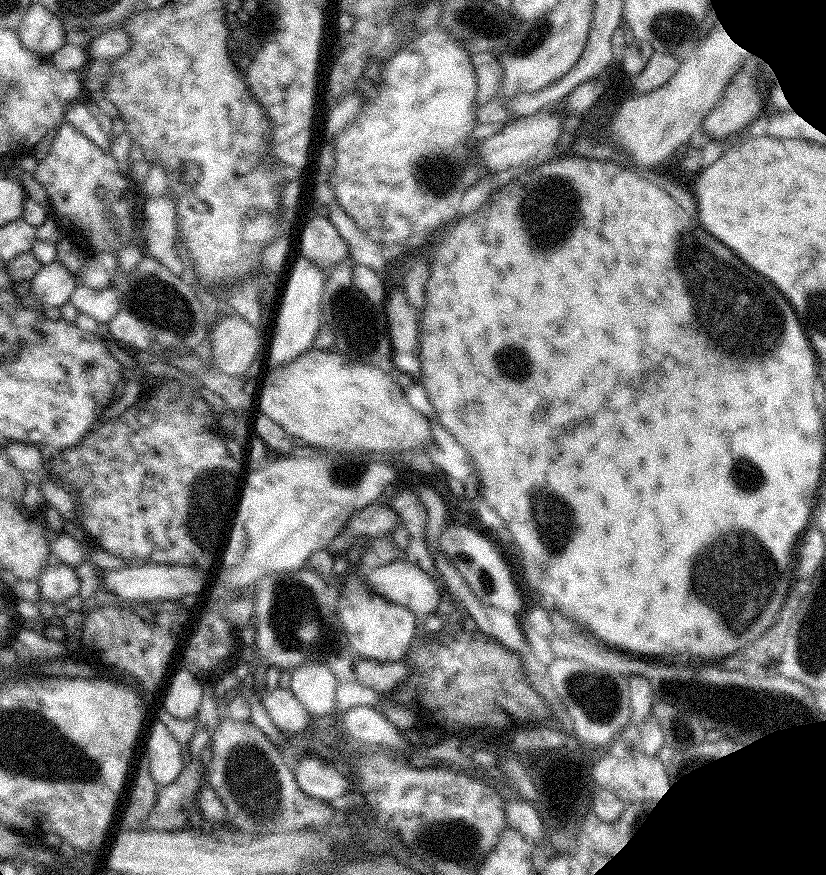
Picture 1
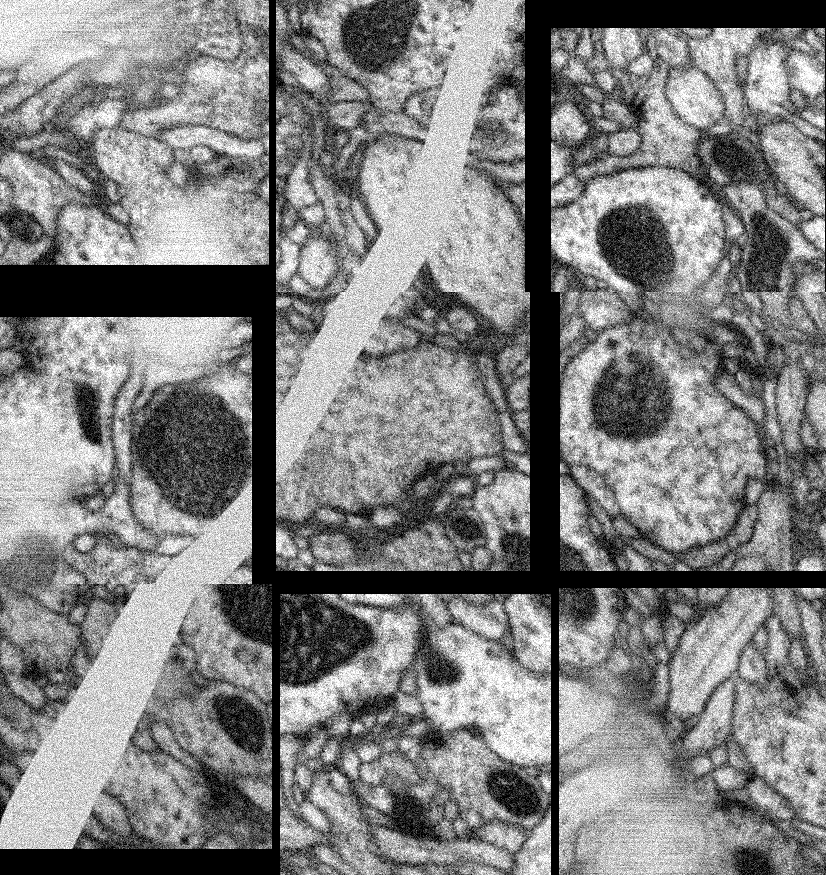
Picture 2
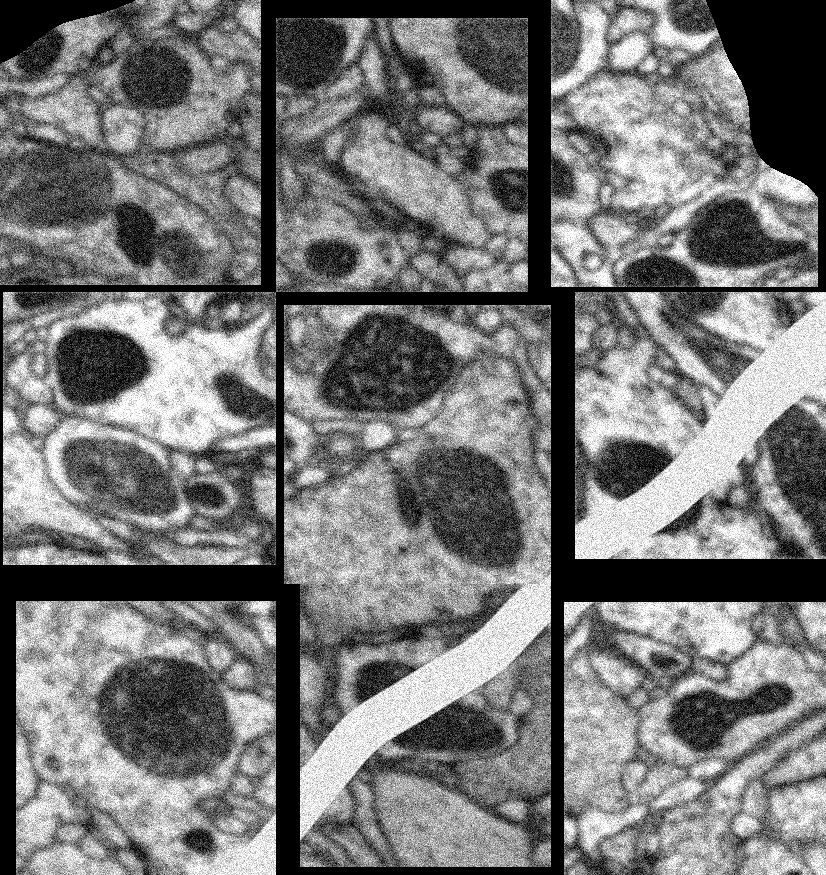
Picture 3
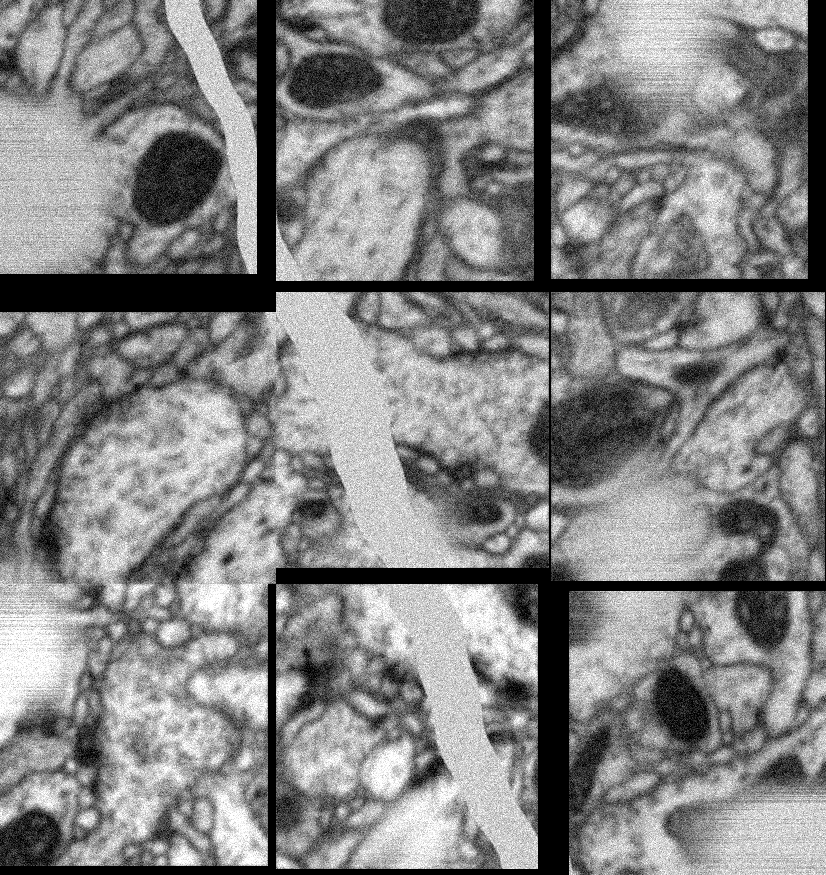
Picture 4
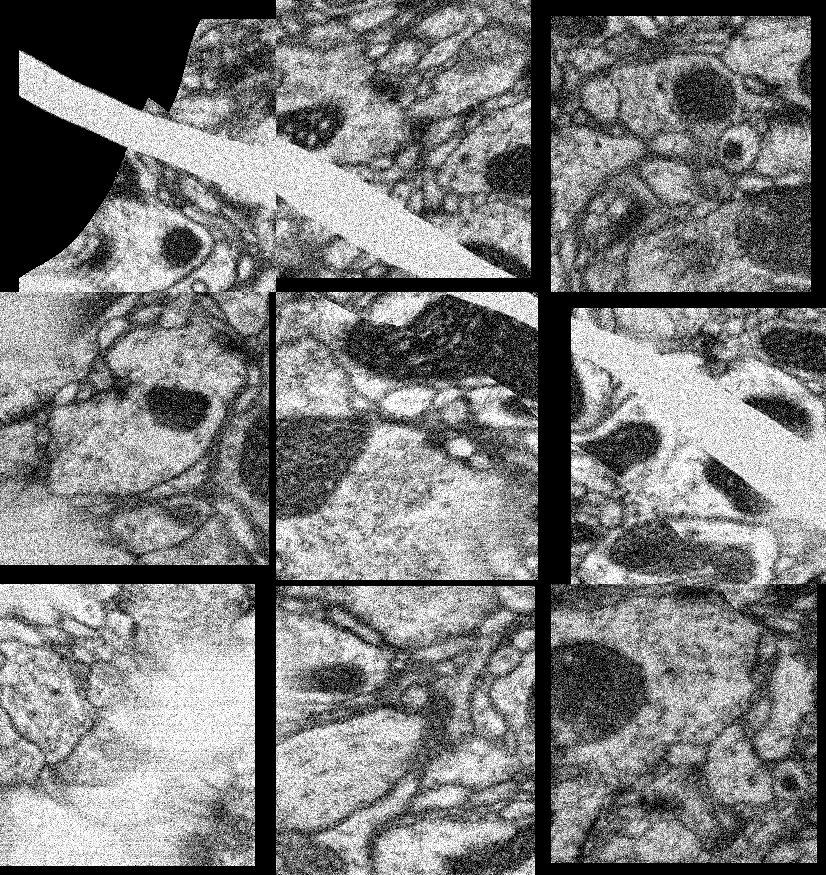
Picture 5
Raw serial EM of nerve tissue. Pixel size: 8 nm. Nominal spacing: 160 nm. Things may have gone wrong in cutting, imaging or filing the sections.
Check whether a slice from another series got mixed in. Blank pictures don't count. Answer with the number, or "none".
1

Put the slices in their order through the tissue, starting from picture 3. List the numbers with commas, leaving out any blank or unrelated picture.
3, 5, 2, 4

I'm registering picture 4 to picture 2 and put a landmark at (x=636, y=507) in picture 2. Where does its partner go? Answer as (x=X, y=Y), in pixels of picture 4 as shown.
(x=157, y=535)

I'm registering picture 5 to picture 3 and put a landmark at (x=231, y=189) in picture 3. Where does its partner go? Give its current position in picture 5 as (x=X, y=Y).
(x=620, y=192)

